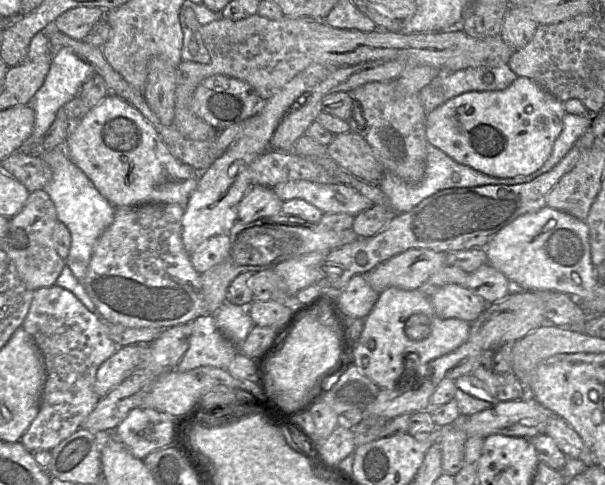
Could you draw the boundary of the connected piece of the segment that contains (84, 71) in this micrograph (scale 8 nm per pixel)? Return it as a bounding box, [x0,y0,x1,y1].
[27,48,94,143]

